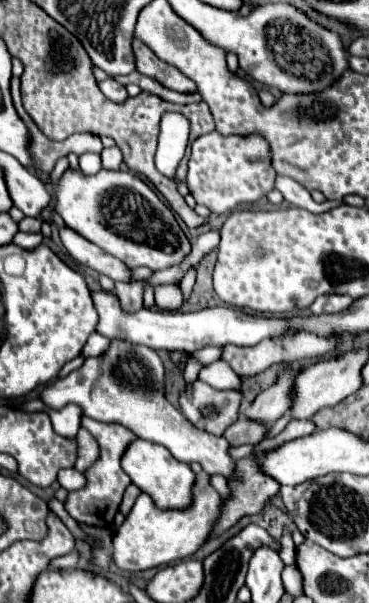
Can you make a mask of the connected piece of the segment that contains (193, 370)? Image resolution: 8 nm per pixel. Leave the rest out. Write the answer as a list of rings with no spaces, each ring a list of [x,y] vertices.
[[[190,356],[183,373],[185,383],[191,383],[193,379],[198,376],[201,368],[203,368],[203,366],[194,357]]]

